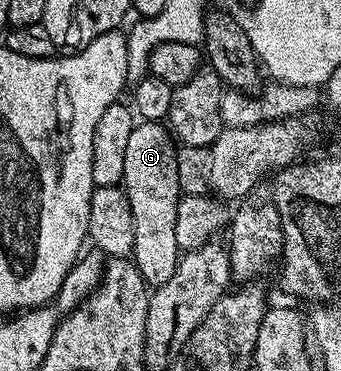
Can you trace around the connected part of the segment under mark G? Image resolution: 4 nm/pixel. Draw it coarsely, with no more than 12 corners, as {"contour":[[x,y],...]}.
{"contour":[[141,120],[121,186],[134,219],[132,260],[161,287],[181,255],[178,147]]}

